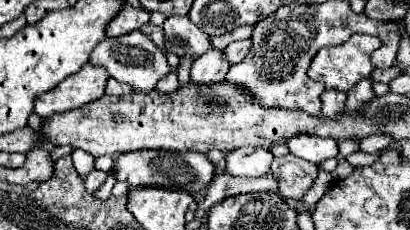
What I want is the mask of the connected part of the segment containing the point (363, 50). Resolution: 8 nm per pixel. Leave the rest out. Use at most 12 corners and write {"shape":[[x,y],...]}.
{"shape":[[354,34],[312,58],[308,76],[348,92],[370,78],[376,36]]}

